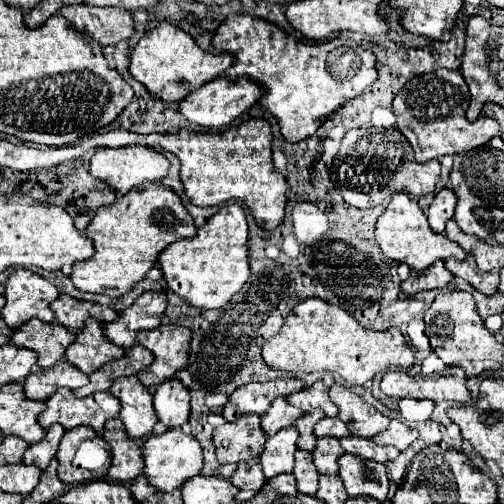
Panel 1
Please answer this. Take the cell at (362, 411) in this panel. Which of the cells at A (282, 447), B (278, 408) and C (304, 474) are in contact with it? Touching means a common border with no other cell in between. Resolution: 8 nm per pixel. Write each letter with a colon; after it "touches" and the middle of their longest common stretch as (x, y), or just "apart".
A: apart
B: apart
C: apart

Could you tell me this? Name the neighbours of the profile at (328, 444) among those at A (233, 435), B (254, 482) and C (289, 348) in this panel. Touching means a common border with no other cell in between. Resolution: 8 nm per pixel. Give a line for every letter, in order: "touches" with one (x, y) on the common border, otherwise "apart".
A: apart
B: apart
C: apart

